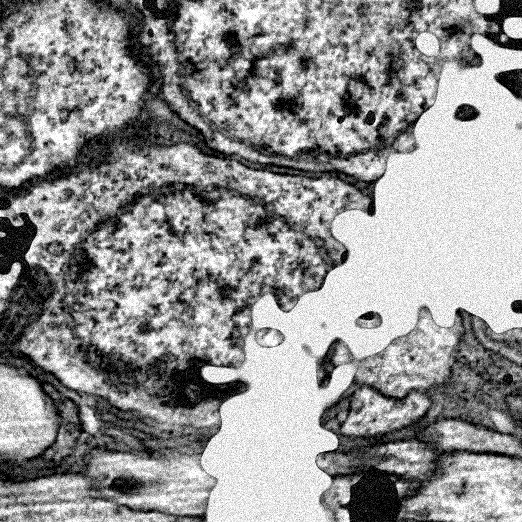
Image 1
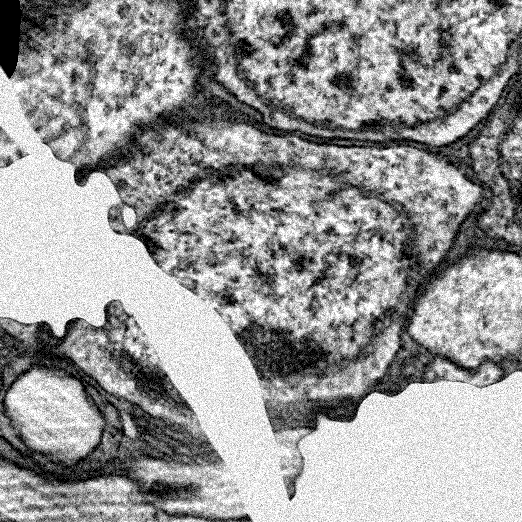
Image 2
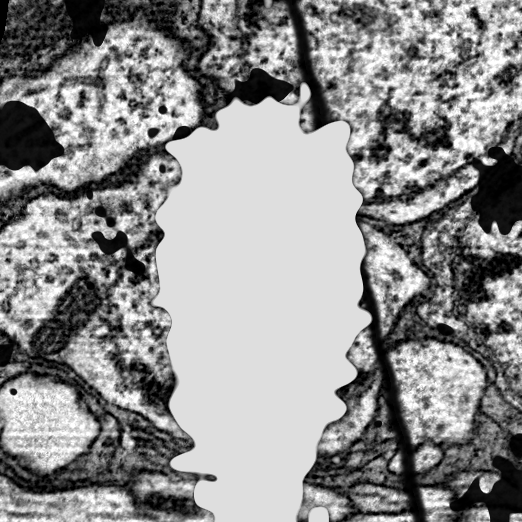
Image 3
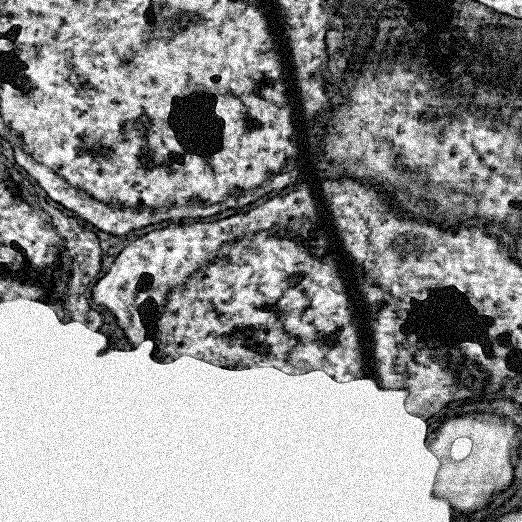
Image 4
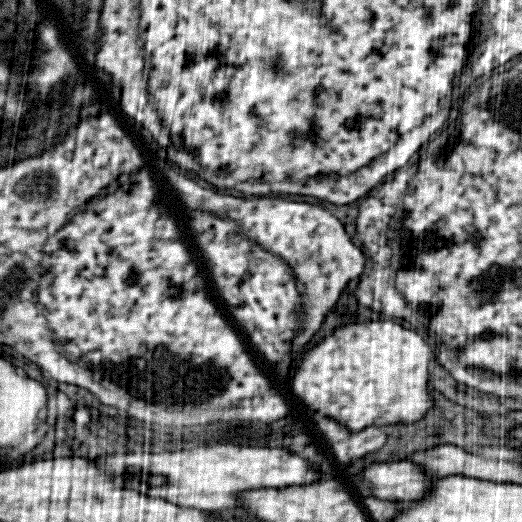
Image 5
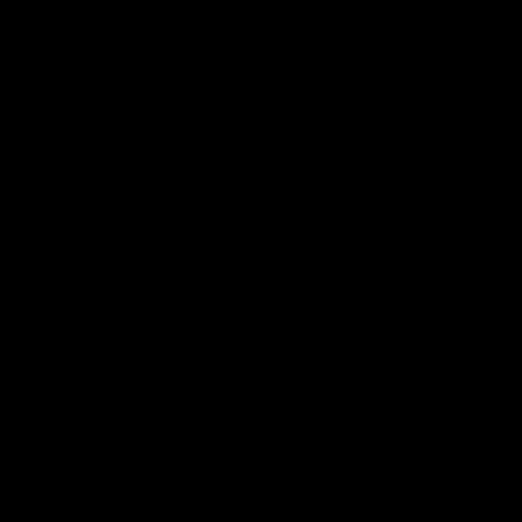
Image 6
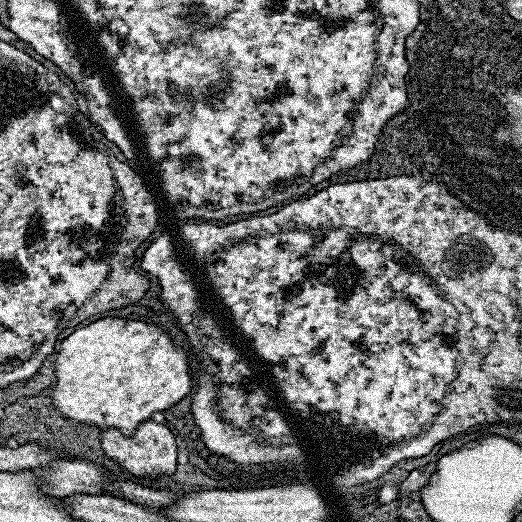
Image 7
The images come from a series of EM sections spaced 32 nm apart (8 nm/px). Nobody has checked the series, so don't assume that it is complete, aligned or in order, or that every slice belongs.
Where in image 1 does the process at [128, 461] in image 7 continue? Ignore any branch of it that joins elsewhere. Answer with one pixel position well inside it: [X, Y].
[371, 415]

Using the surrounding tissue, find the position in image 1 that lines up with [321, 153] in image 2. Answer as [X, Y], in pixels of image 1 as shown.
[256, 179]

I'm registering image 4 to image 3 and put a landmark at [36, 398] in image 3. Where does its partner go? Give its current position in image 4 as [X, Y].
[478, 435]

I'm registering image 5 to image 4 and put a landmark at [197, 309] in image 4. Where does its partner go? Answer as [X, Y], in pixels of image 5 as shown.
[258, 281]

